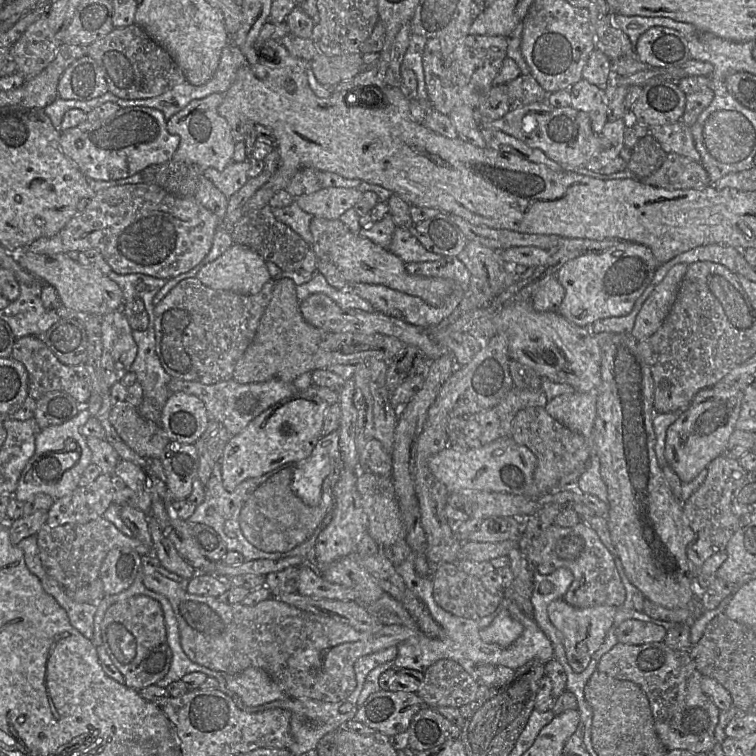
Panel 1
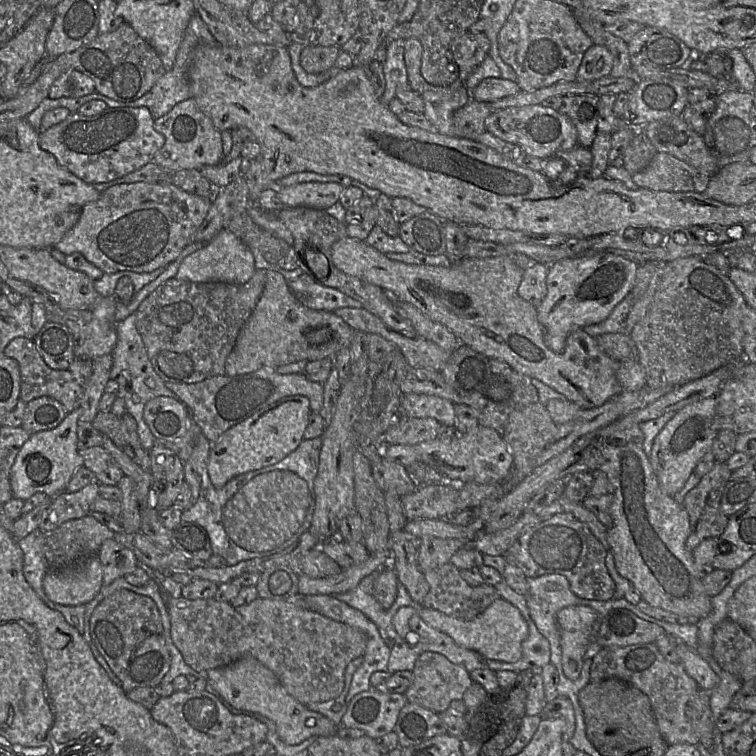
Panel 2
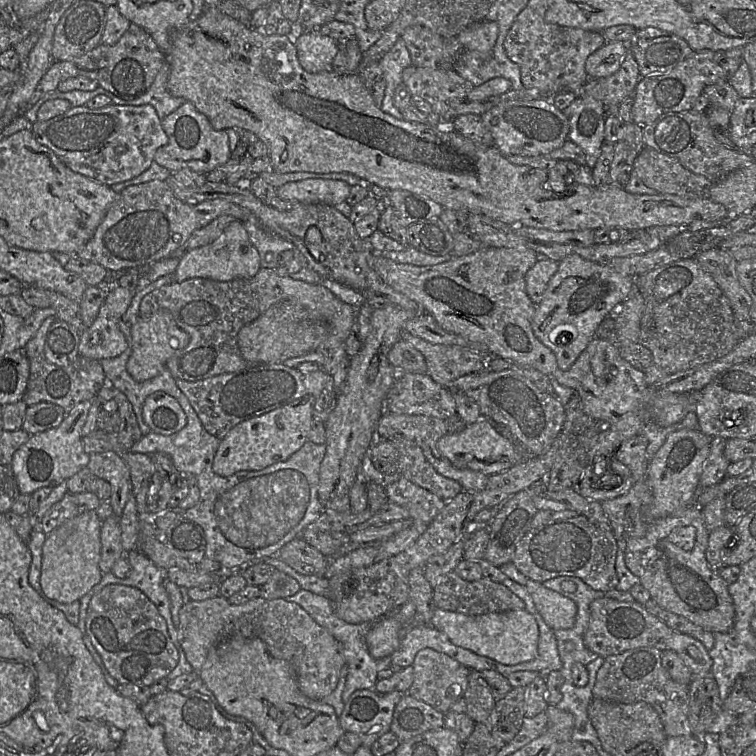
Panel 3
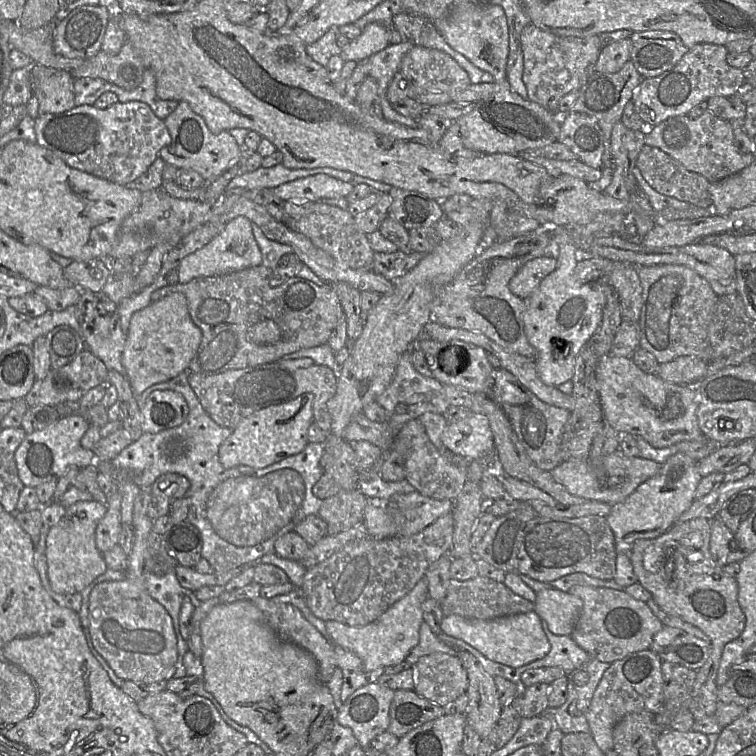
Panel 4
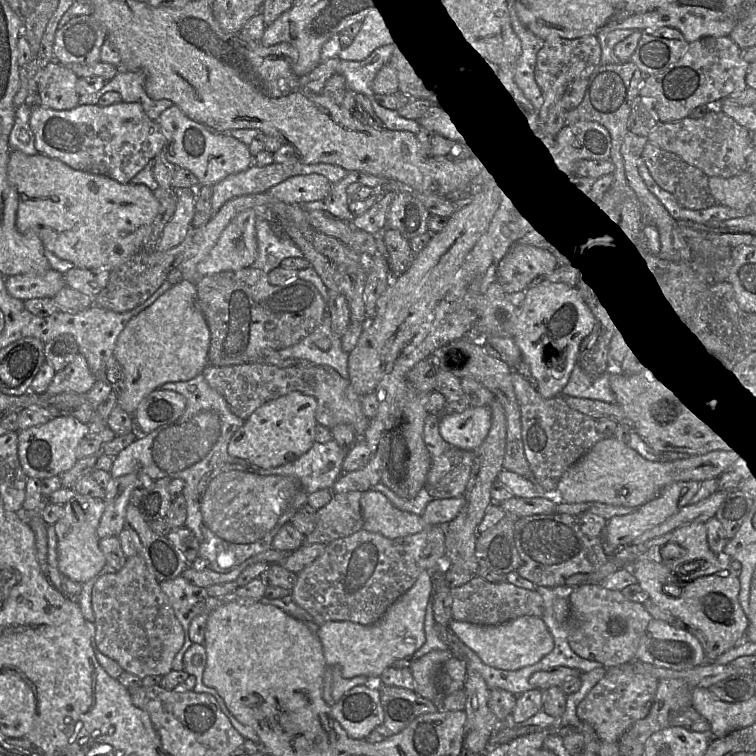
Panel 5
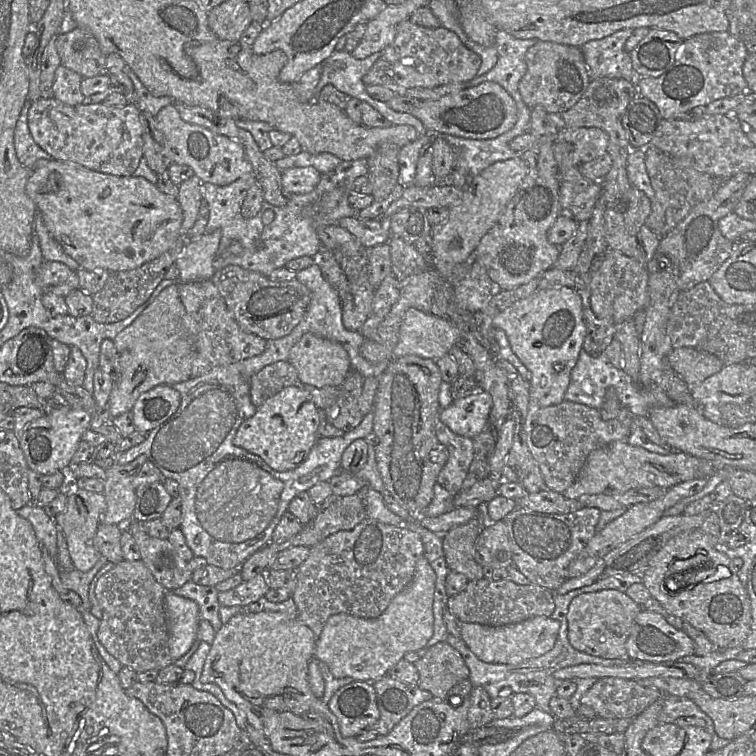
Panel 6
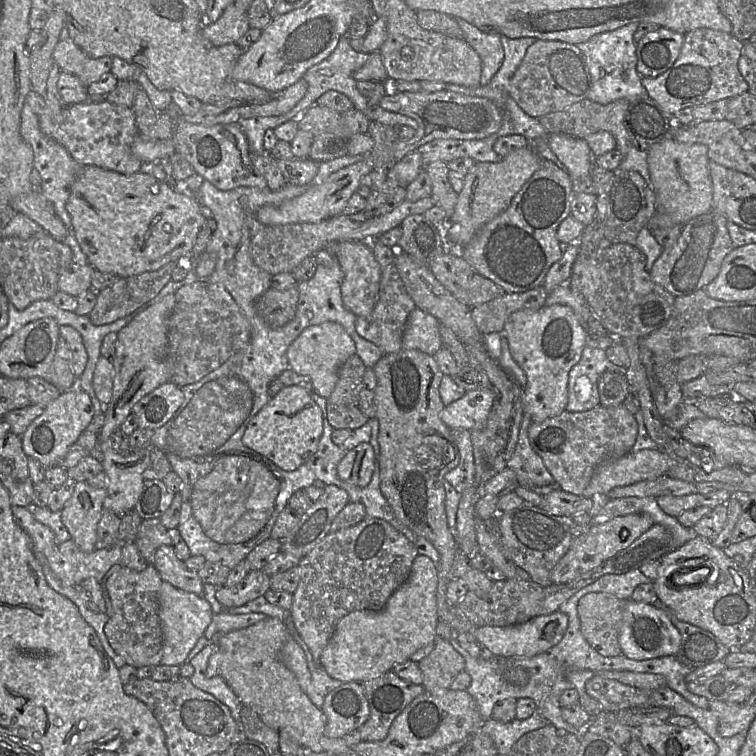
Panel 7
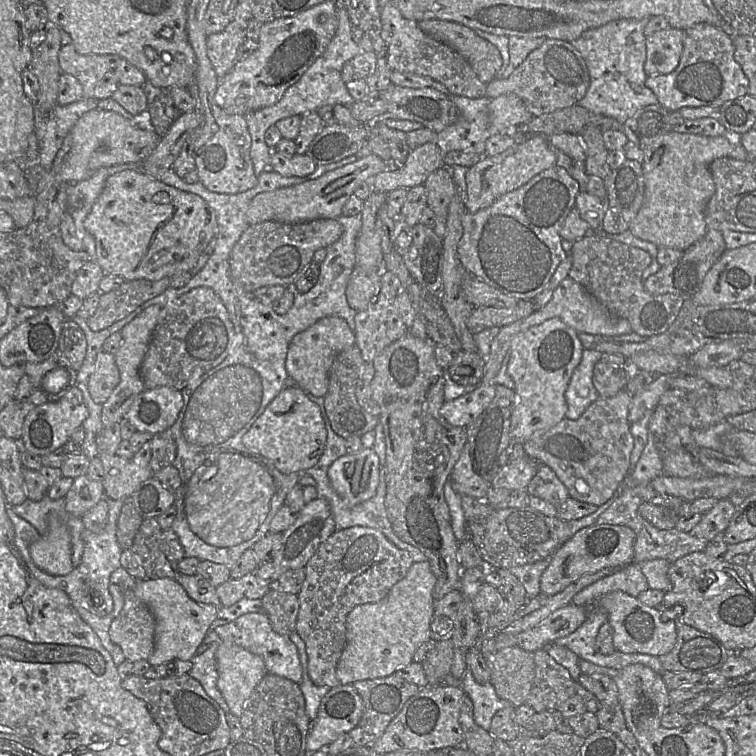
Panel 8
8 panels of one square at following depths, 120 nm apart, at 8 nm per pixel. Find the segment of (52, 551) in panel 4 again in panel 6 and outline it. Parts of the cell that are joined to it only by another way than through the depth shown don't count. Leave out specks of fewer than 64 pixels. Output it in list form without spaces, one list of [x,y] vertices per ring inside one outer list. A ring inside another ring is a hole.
[[[69,480],[66,487],[68,494],[67,507],[64,512],[55,517],[55,523],[63,532],[70,558],[76,569],[89,571],[101,557],[100,552],[94,546],[94,537],[100,524],[100,516],[106,510],[106,499],[104,492],[94,493],[86,490],[73,488],[73,480]]]

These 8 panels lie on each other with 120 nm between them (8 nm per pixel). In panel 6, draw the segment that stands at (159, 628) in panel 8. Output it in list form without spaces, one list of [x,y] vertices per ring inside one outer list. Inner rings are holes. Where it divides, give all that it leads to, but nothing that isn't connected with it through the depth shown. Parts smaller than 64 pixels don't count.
[[[167,591],[165,608],[169,624],[169,650],[174,662],[184,656],[197,639],[199,606],[191,599]]]

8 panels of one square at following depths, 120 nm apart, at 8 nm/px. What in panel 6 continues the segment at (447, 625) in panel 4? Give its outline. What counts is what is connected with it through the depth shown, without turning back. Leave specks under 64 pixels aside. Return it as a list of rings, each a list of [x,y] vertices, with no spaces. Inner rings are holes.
[[[535,616],[505,626],[487,626],[479,623],[462,623],[461,639],[482,661],[487,663],[518,664],[550,651],[557,639],[560,622],[552,617]]]

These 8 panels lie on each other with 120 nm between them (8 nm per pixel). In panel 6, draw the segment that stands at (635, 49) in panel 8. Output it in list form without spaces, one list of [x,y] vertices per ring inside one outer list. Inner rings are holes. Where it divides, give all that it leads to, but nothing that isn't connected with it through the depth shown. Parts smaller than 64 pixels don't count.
[[[622,29],[604,38],[588,41],[580,47],[591,80],[623,78],[636,85],[640,76],[634,71],[630,55],[624,48],[633,30]]]

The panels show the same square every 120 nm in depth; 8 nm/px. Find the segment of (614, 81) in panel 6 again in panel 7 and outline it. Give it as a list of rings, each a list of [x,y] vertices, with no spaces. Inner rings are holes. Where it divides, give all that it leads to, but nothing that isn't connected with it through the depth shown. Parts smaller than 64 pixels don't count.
[[[585,98],[565,110],[551,112],[538,119],[549,134],[561,133],[576,138],[585,138],[599,131],[608,131],[615,137],[615,149],[618,150],[624,158],[633,146],[632,138],[630,138],[624,124],[625,114],[629,105],[630,102],[626,99],[619,99],[609,104],[600,104]]]

